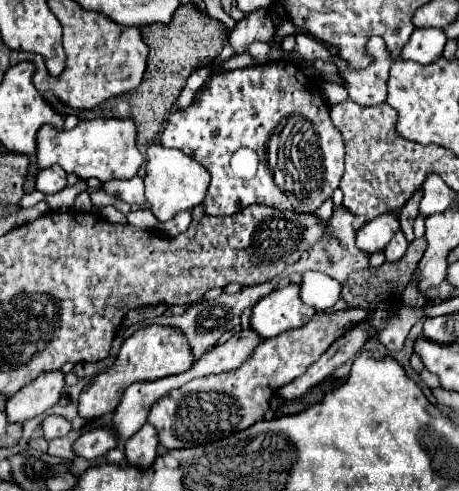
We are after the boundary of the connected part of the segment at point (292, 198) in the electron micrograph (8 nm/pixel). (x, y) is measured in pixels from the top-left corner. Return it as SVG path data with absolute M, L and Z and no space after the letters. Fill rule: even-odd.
M271 61L265 65L225 71L219 77L213 77L203 91L199 105L169 115L165 131L161 133L161 145L181 149L209 169L211 185L203 205L207 215L219 217L233 215L251 203L291 211L315 211L333 195L343 175L345 145L339 129L329 117L329 105L323 95L311 87L309 79L289 61ZM239 147L251 147L259 155L259 171L251 181L241 181L231 173L229 159Z

